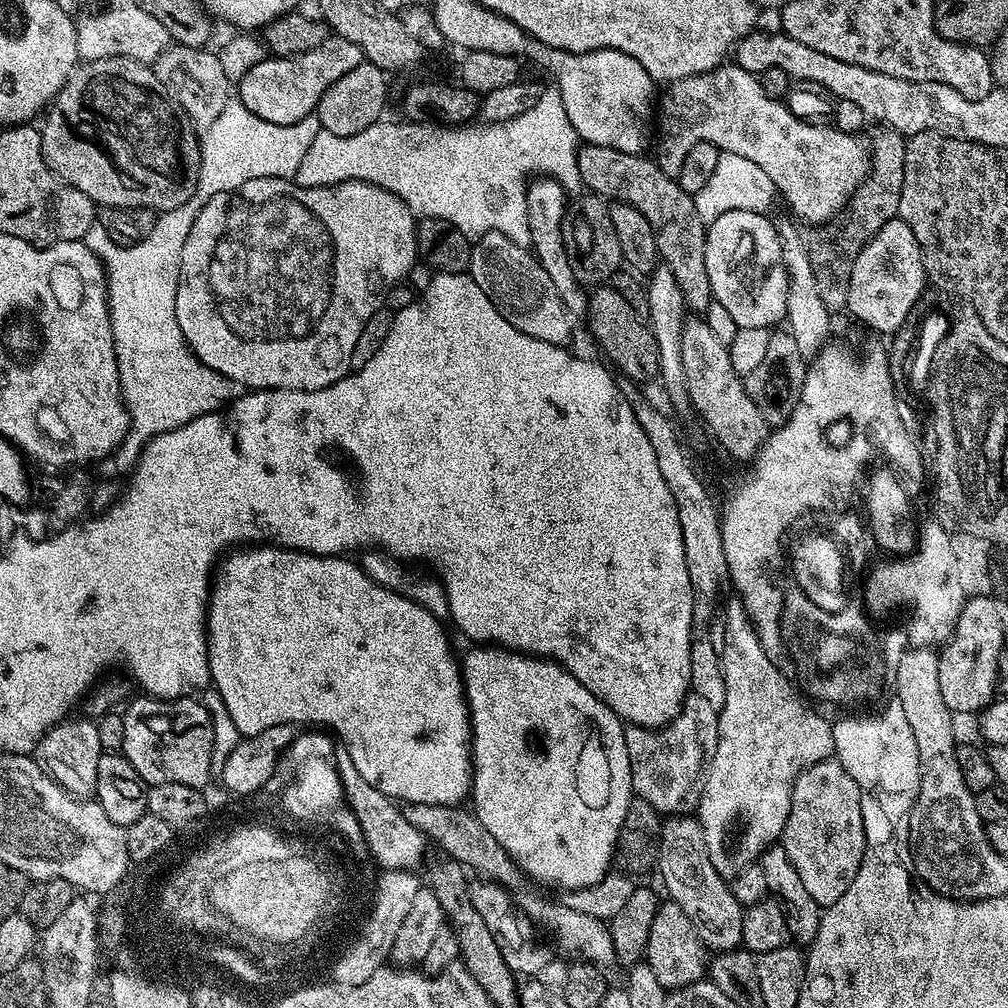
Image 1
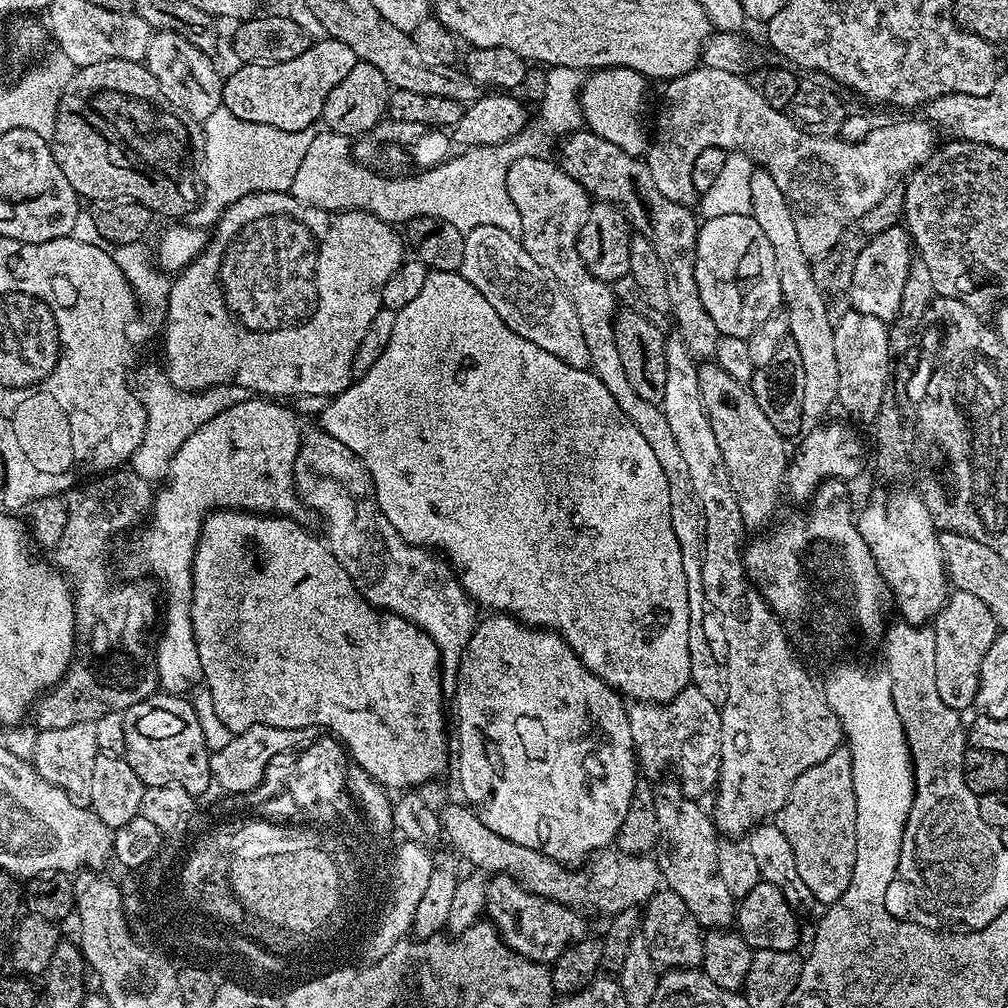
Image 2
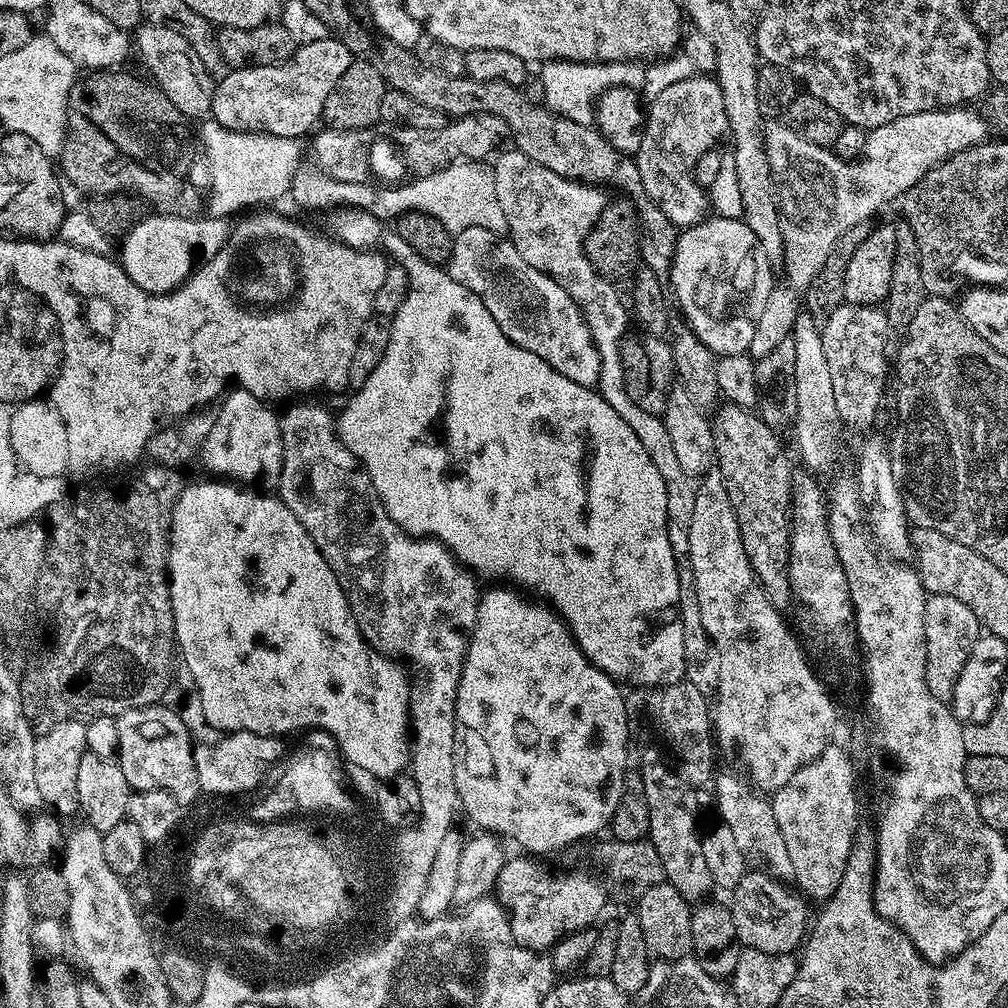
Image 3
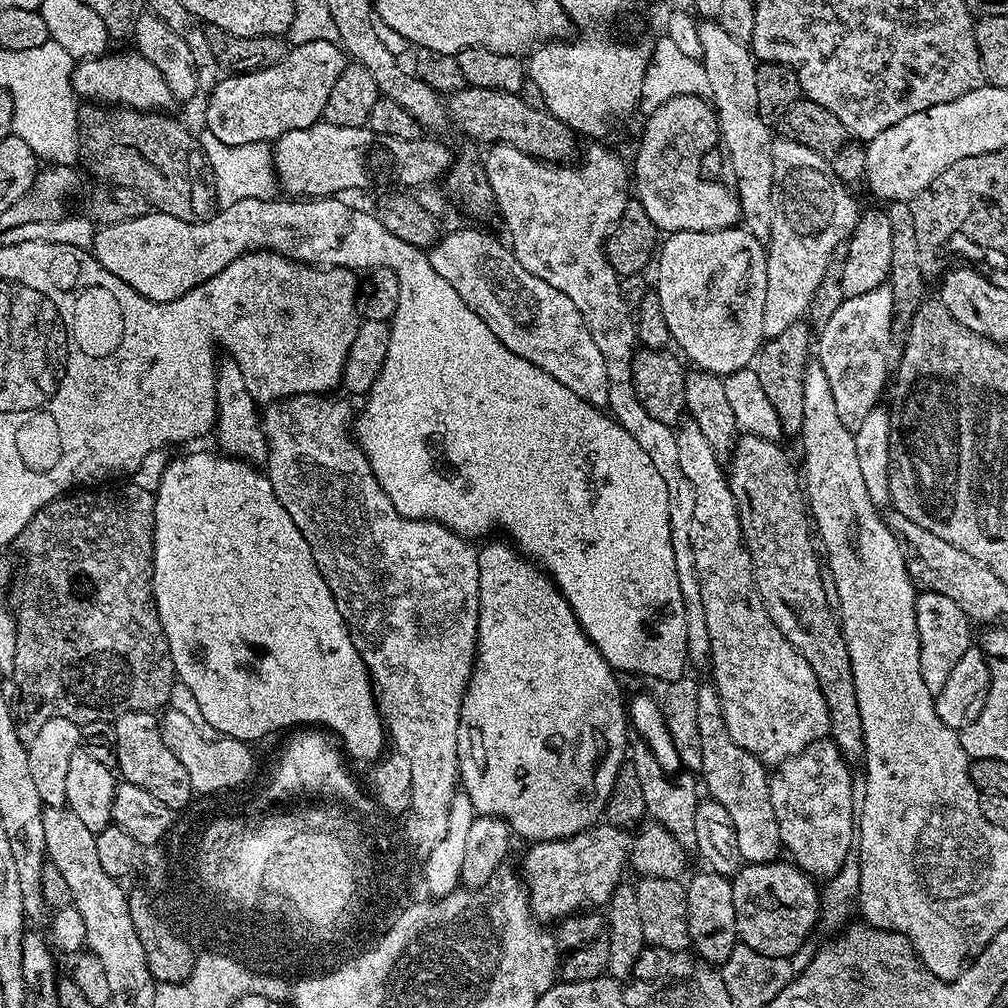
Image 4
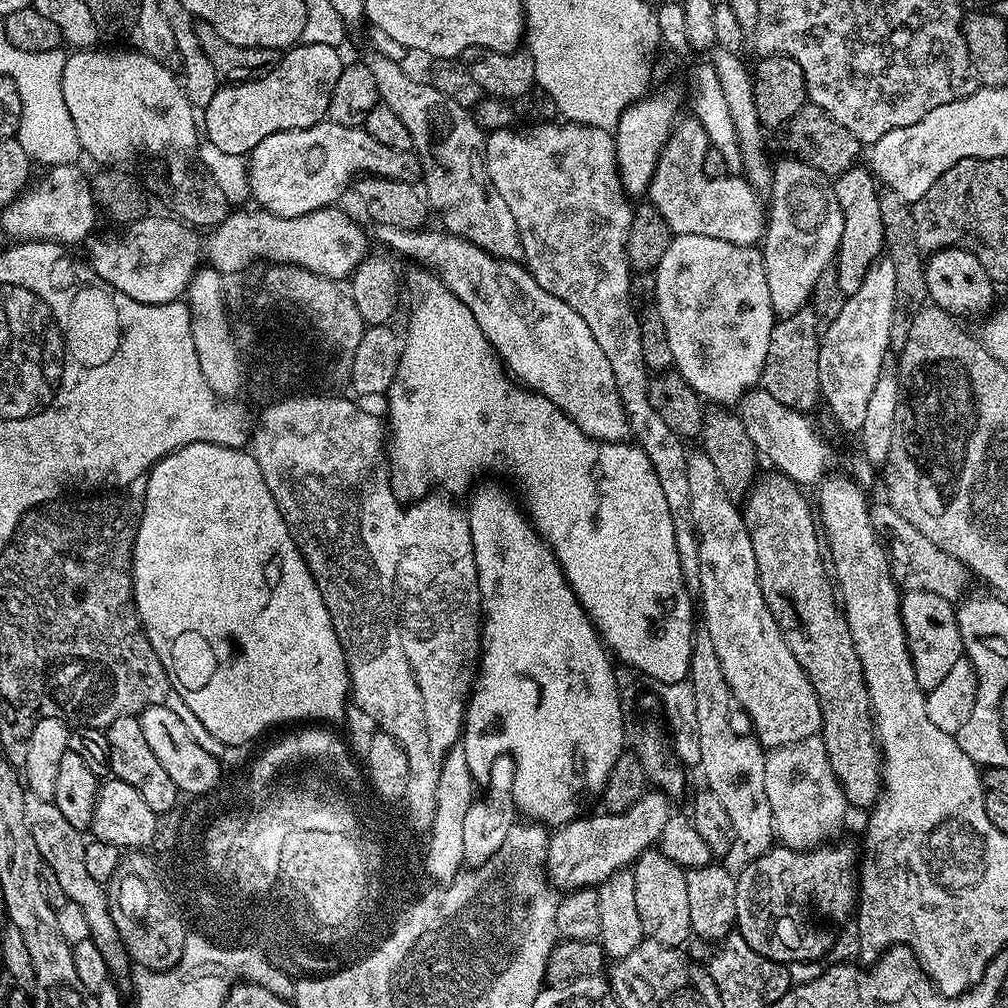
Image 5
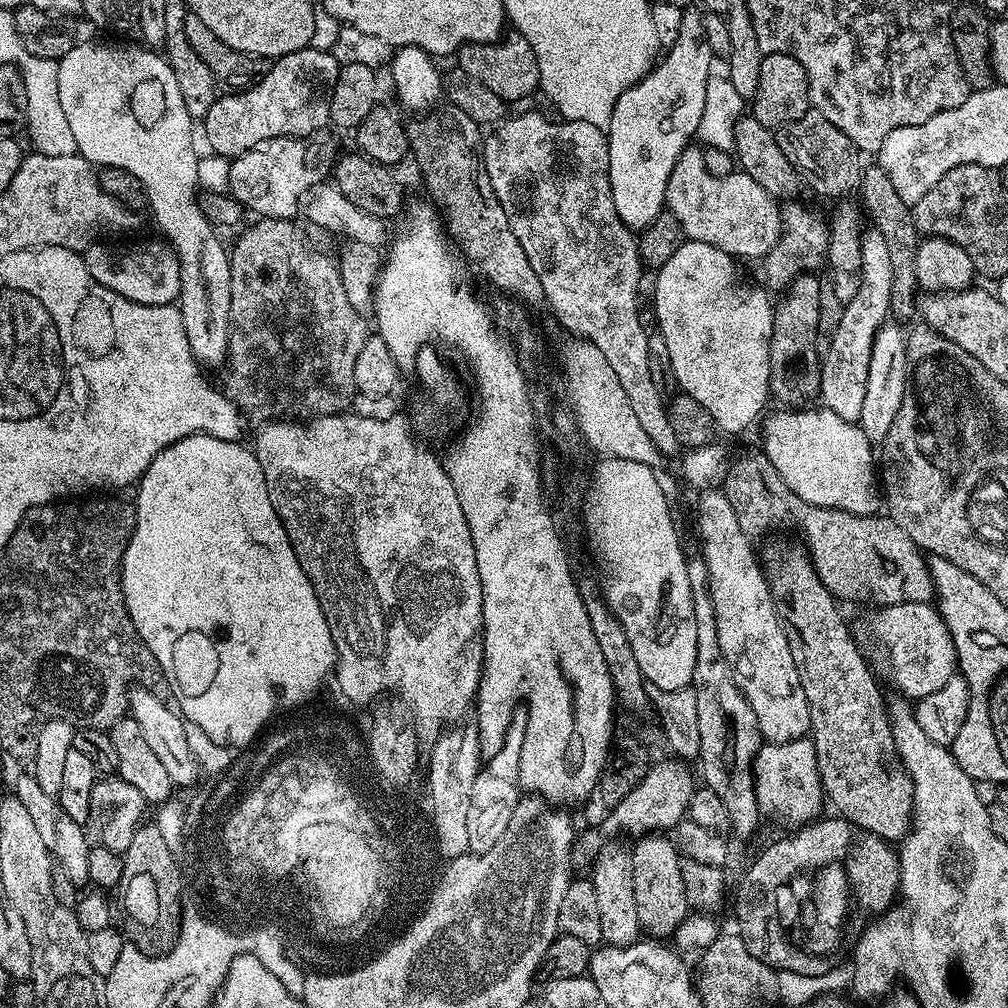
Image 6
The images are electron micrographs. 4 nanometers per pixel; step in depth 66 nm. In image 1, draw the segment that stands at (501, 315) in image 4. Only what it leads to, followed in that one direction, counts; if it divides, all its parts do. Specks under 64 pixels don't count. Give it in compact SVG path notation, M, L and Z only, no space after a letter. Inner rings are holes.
M487 232L472 245L472 257L468 267L472 280L494 302L496 309L522 334L538 338L550 344L567 345L572 336L573 317L564 307L564 299L554 290L550 274L536 260L528 248L518 246L506 238L506 234Z

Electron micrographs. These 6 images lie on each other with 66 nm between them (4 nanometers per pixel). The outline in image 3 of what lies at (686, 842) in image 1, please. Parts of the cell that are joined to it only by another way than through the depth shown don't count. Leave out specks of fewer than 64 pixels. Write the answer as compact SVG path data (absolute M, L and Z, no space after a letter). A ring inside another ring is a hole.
M644 752L640 756L638 771L642 786L646 790L646 806L650 806L650 826L647 839L658 850L662 858L667 883L685 896L689 902L700 902L708 891L713 891L710 866L706 866L706 857L702 852L702 827L696 821L696 796L691 787L675 771L672 772L660 761L656 752Z

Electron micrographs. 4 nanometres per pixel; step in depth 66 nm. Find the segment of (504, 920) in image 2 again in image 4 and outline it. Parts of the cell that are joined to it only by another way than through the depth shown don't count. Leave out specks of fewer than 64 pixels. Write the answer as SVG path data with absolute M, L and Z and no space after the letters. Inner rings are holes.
M597 822L584 832L579 832L573 836L568 836L564 840L541 840L533 843L532 848L524 856L524 861L518 867L519 875L522 877L525 888L528 889L528 905L532 907L532 915L536 917L537 921L545 922L544 920L552 920L551 922L559 922L566 919L567 916L573 916L575 912L583 912L585 910L596 910L601 906L607 905L608 899L614 894L614 890L619 888L622 883L624 868L626 872L626 863L630 858L630 849L632 847L633 837L629 835L625 829L615 828L612 824L607 822Z

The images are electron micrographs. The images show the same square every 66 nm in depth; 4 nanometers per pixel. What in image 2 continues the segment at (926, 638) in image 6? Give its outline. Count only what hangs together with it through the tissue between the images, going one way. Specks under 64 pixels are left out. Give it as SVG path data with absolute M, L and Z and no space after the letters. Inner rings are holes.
M953 591L934 617L934 631L934 682L938 682L938 695L946 706L971 709L980 685L982 658L986 658L986 650L990 650L998 631L994 614L990 614L990 606L980 598L974 598L974 594Z

